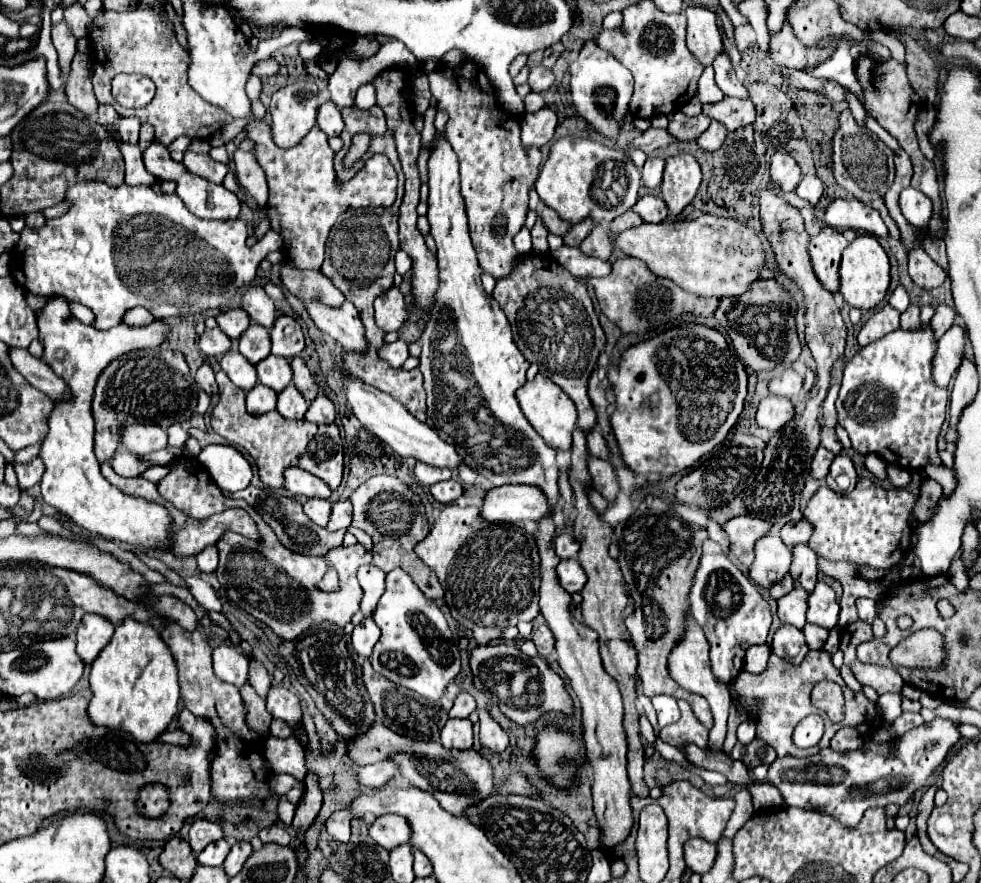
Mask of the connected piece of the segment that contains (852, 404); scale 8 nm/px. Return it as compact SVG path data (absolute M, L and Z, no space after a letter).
M922 325L918 331L892 331L882 339L862 347L856 357L844 367L840 395L836 399L836 411L840 425L848 431L852 447L866 453L876 453L884 461L900 465L908 471L922 469L926 463L940 463L936 455L936 439L946 417L948 391L940 389L930 379L932 357L936 351L936 339L930 325Z

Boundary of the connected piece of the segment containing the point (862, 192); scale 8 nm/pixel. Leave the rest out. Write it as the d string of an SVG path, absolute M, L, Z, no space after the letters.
M844 109L840 113L840 127L836 129L834 139L832 139L832 173L834 173L836 183L842 189L846 189L864 205L870 205L880 213L886 227L890 229L892 239L900 239L900 231L884 205L884 195L894 181L894 151L886 147L880 139L868 137L866 131L860 125L856 125L850 109Z

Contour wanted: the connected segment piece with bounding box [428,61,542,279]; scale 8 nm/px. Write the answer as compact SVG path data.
M468 61L454 69L442 65L428 77L436 109L450 115L446 139L460 161L462 195L466 199L470 237L478 253L478 263L484 273L490 273L494 279L504 279L504 275L510 275L512 267L516 267L516 259L522 259L512 239L524 225L528 187L538 177L542 153L522 147L518 117L496 109L494 89L480 67Z

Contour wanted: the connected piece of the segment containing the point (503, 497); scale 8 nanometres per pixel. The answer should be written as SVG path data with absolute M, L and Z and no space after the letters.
M502 485L486 493L480 517L488 523L514 523L520 519L538 521L548 513L546 497L532 485Z

